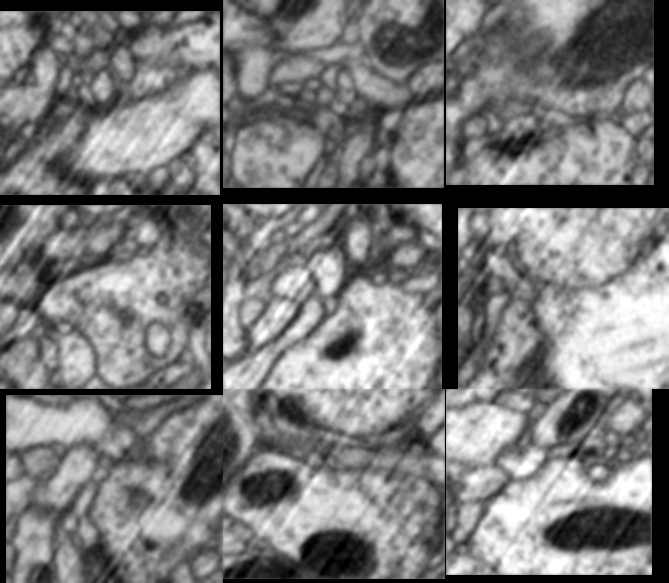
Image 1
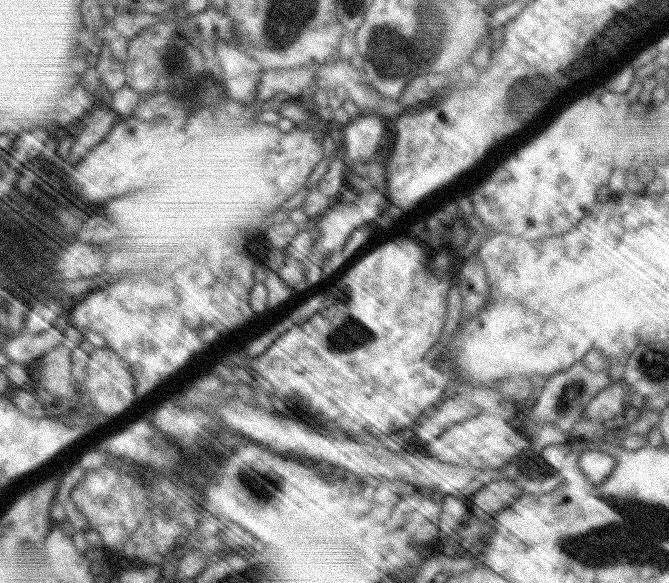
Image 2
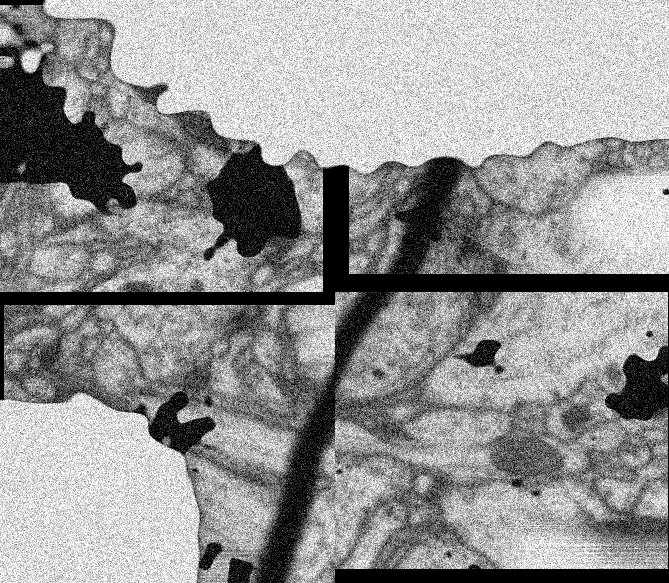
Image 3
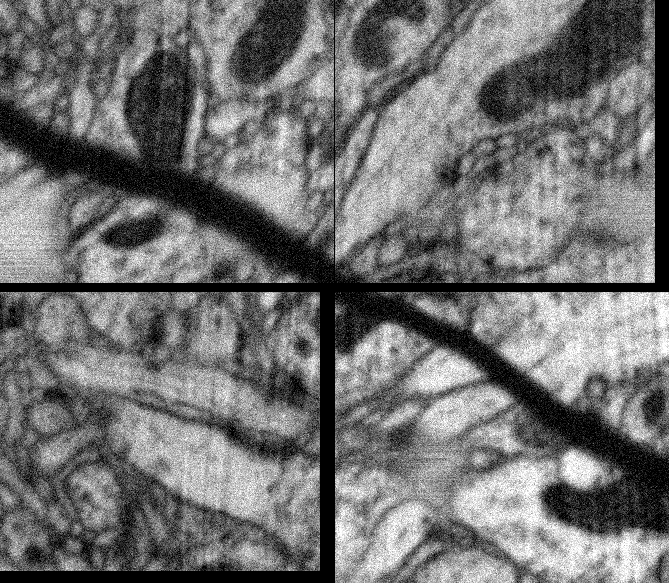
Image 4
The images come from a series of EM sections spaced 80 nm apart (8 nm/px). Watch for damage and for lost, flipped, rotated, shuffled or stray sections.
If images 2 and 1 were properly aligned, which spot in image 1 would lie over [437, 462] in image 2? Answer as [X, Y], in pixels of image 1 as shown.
[430, 456]

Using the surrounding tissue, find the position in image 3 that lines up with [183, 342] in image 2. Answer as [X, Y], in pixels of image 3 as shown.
[185, 319]

